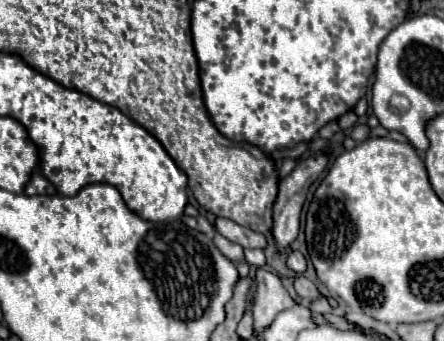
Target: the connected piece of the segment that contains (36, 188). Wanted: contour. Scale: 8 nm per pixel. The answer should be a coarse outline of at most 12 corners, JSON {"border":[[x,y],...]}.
{"border":[[34,172],[24,190],[26,196],[56,194],[56,188]]}

